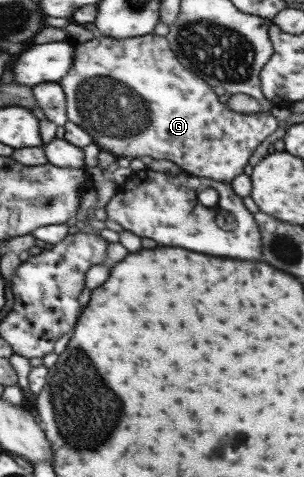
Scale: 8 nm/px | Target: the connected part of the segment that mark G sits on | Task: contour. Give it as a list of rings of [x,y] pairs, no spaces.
[[[154,32],[120,40],[97,34],[80,44],[76,48],[76,62],[59,83],[65,93],[68,121],[83,128],[101,150],[118,158],[151,156],[156,160],[174,162],[186,174],[231,183],[235,176],[244,173],[248,158],[258,144],[278,128],[278,119],[270,112],[233,112],[226,103],[218,101],[219,96],[212,86],[178,62],[170,48],[168,39]]]

